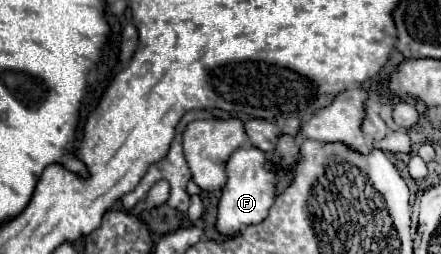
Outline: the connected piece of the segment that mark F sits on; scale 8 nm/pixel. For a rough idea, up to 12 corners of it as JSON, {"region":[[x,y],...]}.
{"region":[[243,146],[225,164],[215,228],[229,238],[275,202],[265,152]]}

